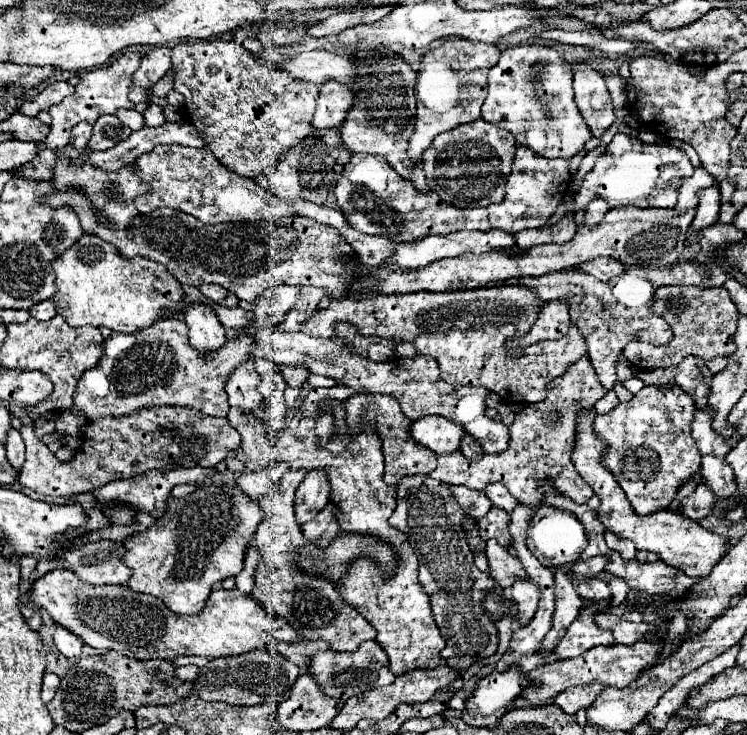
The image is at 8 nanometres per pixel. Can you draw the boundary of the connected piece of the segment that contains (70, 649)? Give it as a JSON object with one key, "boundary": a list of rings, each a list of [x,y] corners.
{"boundary":[[[58,627],[56,633],[54,633],[54,645],[58,647],[58,651],[60,651],[64,657],[72,659],[72,657],[80,657],[84,643],[80,641],[80,637],[76,637],[74,633],[70,633],[68,629]]]}

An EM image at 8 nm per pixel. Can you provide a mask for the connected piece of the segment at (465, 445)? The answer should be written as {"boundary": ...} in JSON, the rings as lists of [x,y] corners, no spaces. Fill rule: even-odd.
{"boundary":[[[468,433],[462,439],[462,449],[460,449],[468,459],[480,459],[484,457],[484,449],[482,445],[478,445],[478,441],[474,441],[474,437],[470,437]]]}

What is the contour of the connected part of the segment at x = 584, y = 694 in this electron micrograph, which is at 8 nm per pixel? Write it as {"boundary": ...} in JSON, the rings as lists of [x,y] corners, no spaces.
{"boundary":[[[576,685],[570,689],[564,689],[554,697],[554,703],[564,709],[564,713],[574,715],[578,709],[586,709],[594,703],[594,699],[600,695],[602,685]]]}

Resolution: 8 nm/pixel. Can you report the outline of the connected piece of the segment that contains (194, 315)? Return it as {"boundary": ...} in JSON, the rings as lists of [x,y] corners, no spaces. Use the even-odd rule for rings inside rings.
{"boundary":[[[190,305],[184,321],[190,329],[190,345],[200,353],[216,351],[226,343],[224,327],[218,317],[214,317],[214,309],[206,309],[206,305]]]}

